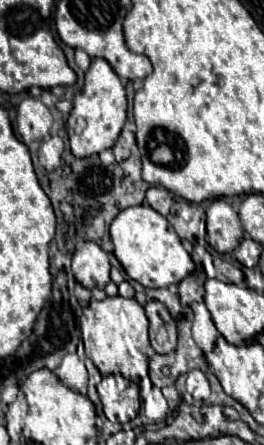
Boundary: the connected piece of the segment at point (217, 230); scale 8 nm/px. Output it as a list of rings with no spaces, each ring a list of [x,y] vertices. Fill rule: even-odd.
[[[213,200],[206,209],[206,240],[217,252],[233,252],[245,238],[239,214],[225,202]]]

